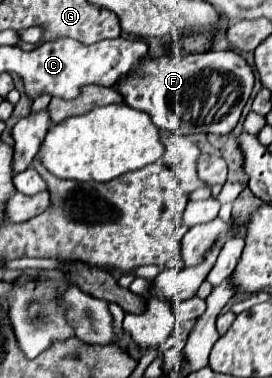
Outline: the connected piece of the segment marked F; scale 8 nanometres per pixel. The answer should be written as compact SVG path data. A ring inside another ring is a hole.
M208 51L200 55L184 55L182 59L160 57L142 63L138 71L142 71L142 75L128 75L114 85L124 95L124 101L130 107L148 113L158 129L174 133L184 125L184 135L230 133L254 87L252 67L234 51Z

